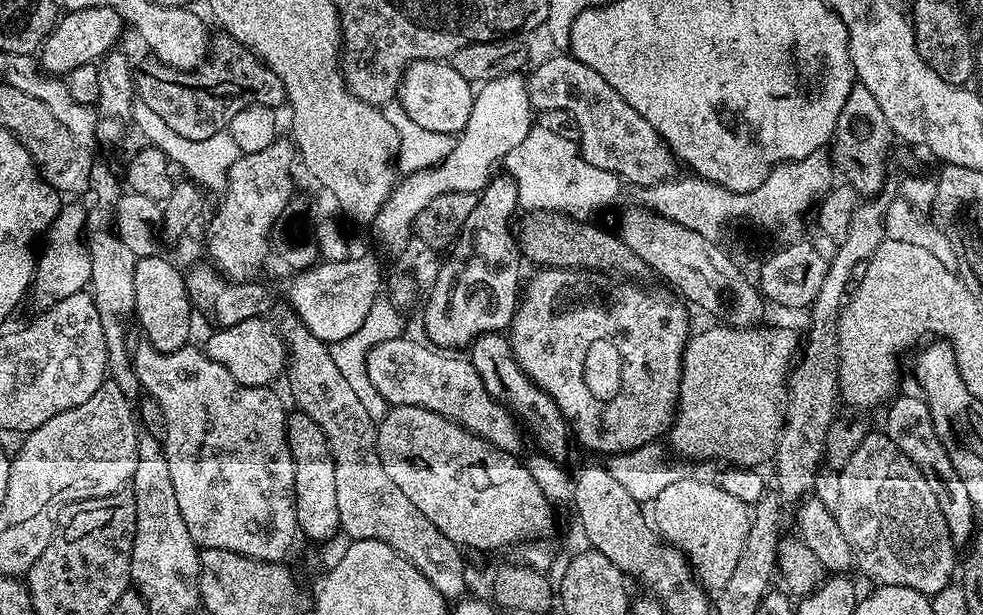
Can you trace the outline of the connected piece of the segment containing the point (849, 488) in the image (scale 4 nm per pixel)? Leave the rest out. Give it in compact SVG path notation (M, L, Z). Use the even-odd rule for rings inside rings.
M869 431L867 438L858 446L858 450L854 450L854 454L850 454L850 462L846 462L846 466L839 469L839 474L838 506L834 510L836 521L838 527L842 529L843 536L846 537L846 542L850 542L855 567L861 568L873 580L871 582L873 585L906 586L910 590L918 590L924 596L931 598L936 596L947 584L953 583L958 572L958 556L956 560L958 545L952 540L948 523L942 514L942 506L938 506L938 498L934 498L934 490L930 490L930 482L926 482L922 470L918 470L918 466L914 466L914 462L910 462L910 458L906 458L906 454L902 454L902 450L898 450L898 446L894 446L894 442L890 442L890 438L883 431Z

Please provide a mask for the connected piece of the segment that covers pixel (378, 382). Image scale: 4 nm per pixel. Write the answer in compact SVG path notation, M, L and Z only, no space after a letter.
M404 334L393 340L378 342L378 346L374 346L366 358L366 374L370 382L374 382L374 390L382 394L389 406L405 404L434 410L447 420L469 428L475 436L498 446L498 450L520 454L524 440L526 444L521 425L505 405L489 396L471 359L464 357L463 360L460 354L449 354L424 344L407 340L407 335Z

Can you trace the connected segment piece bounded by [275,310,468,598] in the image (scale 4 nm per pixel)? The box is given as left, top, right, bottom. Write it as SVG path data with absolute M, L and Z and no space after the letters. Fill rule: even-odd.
M284 310L275 326L288 348L288 392L295 407L322 426L322 434L326 434L334 458L338 518L343 535L348 535L349 541L377 539L386 542L386 546L412 563L434 590L446 598L463 597L468 588L468 576L464 573L465 553L450 542L450 538L446 538L446 534L442 534L442 530L438 530L438 526L434 526L434 522L430 522L430 518L426 518L426 514L422 514L422 510L398 490L390 474L386 474L386 466L382 466L382 458L376 449L377 421L366 414L362 398L354 394L350 382L346 382L346 374L338 370L331 347L314 338L291 310Z

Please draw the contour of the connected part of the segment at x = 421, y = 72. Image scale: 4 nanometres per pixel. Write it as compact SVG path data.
M416 60L402 74L398 103L404 107L409 118L422 126L422 130L434 130L438 134L455 137L466 126L466 118L470 118L473 95L473 85L458 74L451 62Z

